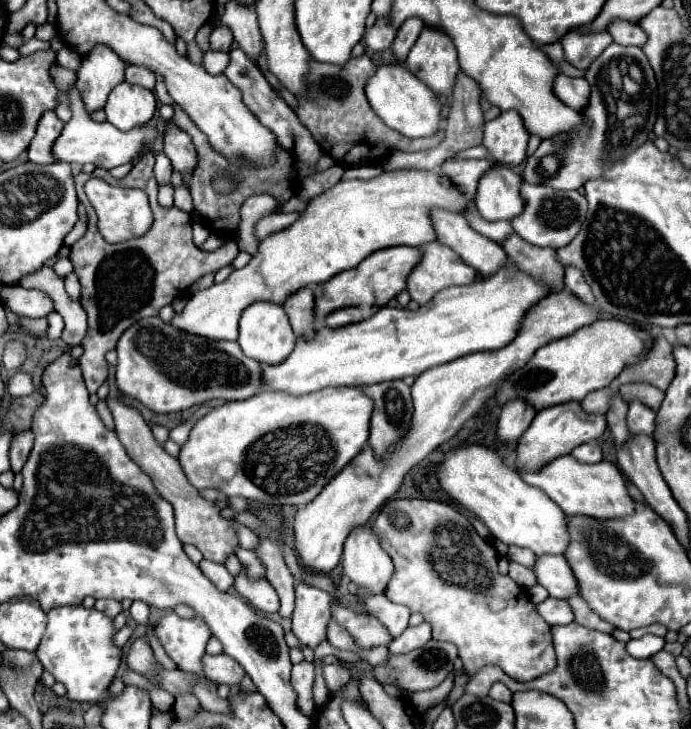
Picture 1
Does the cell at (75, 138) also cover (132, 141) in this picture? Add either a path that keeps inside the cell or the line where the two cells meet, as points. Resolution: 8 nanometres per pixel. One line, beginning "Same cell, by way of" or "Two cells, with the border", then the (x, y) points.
Same cell, by way of (99, 148)

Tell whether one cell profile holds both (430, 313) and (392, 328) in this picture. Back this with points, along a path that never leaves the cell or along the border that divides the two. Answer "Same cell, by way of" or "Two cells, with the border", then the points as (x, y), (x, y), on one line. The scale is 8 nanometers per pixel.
Same cell, by way of (398, 347), (392, 341)

